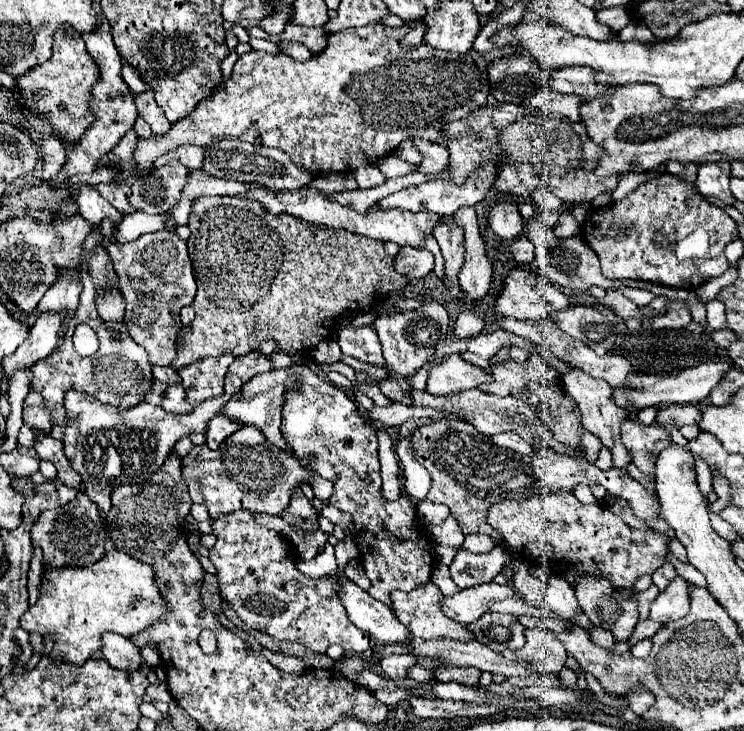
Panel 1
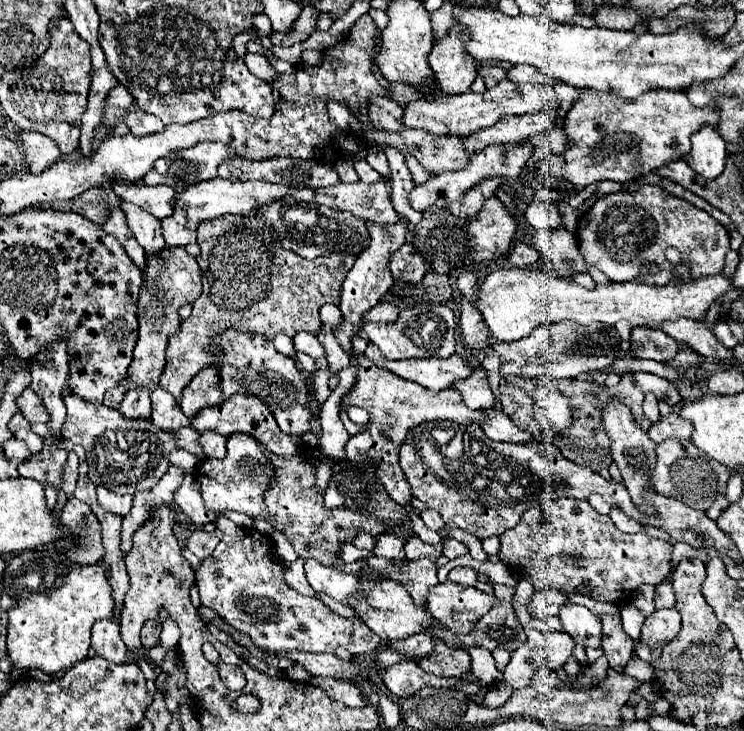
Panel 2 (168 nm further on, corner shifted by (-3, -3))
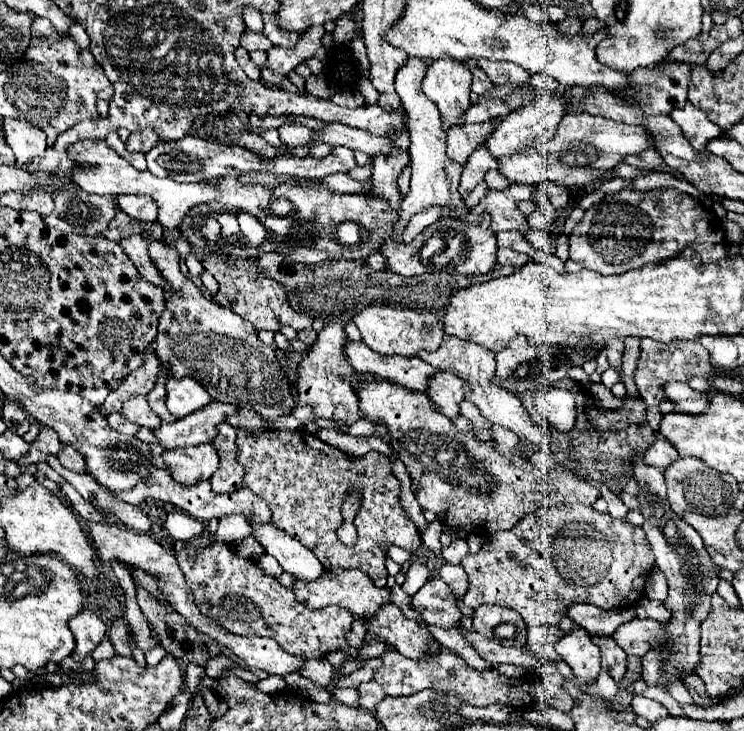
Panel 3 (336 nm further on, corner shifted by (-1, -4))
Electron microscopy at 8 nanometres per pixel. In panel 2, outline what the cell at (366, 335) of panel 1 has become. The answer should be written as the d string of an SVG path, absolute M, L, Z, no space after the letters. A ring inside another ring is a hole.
M369 343L365 357L371 359L377 367L383 367L407 381L415 381L429 391L441 391L453 385L455 379L465 379L473 373L469 365L463 365L463 359L455 353L447 359L401 359L401 361L389 361L383 359L381 351Z

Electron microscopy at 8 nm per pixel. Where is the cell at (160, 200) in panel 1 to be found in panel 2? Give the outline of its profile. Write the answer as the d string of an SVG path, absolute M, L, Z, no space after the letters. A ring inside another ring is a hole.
M113 183L111 189L115 195L119 195L123 201L135 203L155 215L157 219L165 219L173 213L173 189L167 185L119 185Z

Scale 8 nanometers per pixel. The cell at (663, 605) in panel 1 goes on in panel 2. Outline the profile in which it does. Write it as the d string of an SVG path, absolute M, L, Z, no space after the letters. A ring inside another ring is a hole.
M659 609L645 619L639 641L651 649L661 649L665 643L675 639L679 629L681 615L677 613L677 609Z

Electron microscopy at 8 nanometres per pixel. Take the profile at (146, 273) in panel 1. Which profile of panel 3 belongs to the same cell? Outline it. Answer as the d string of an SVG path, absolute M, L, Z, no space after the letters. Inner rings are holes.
M153 346L145 348L143 364L121 380L121 384L99 406L101 412L105 412L105 416L109 416L113 412L119 412L129 398L147 396L151 392L151 388L155 386L155 380L157 380L157 374L159 374L159 366L161 364L159 364L159 358L157 358Z

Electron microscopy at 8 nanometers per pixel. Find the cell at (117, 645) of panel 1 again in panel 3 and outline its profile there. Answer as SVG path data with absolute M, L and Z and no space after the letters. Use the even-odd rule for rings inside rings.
M85 610L85 612L79 612L77 616L73 616L69 620L69 628L71 632L75 634L75 656L77 658L85 658L85 644L91 644L91 646L99 646L107 634L107 626L105 622L91 610Z

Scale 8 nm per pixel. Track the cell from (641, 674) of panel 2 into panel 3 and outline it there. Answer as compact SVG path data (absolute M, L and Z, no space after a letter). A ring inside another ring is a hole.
M635 454L633 462L635 462L633 476L639 484L639 492L635 498L639 500L639 512L645 516L643 530L655 554L657 568L665 572L665 578L669 580L669 596L665 600L665 606L673 612L673 618L667 622L669 634L673 636L673 640L669 640L669 646L673 648L663 648L663 650L677 652L677 658L661 652L649 652L647 656L641 658L643 680L649 686L653 686L653 684L667 684L669 676L691 672L699 662L699 622L709 614L711 594L717 590L719 576L715 574L715 564L711 556L703 548L701 536L669 508L669 502L665 498L663 472L655 466L649 466L643 454Z

